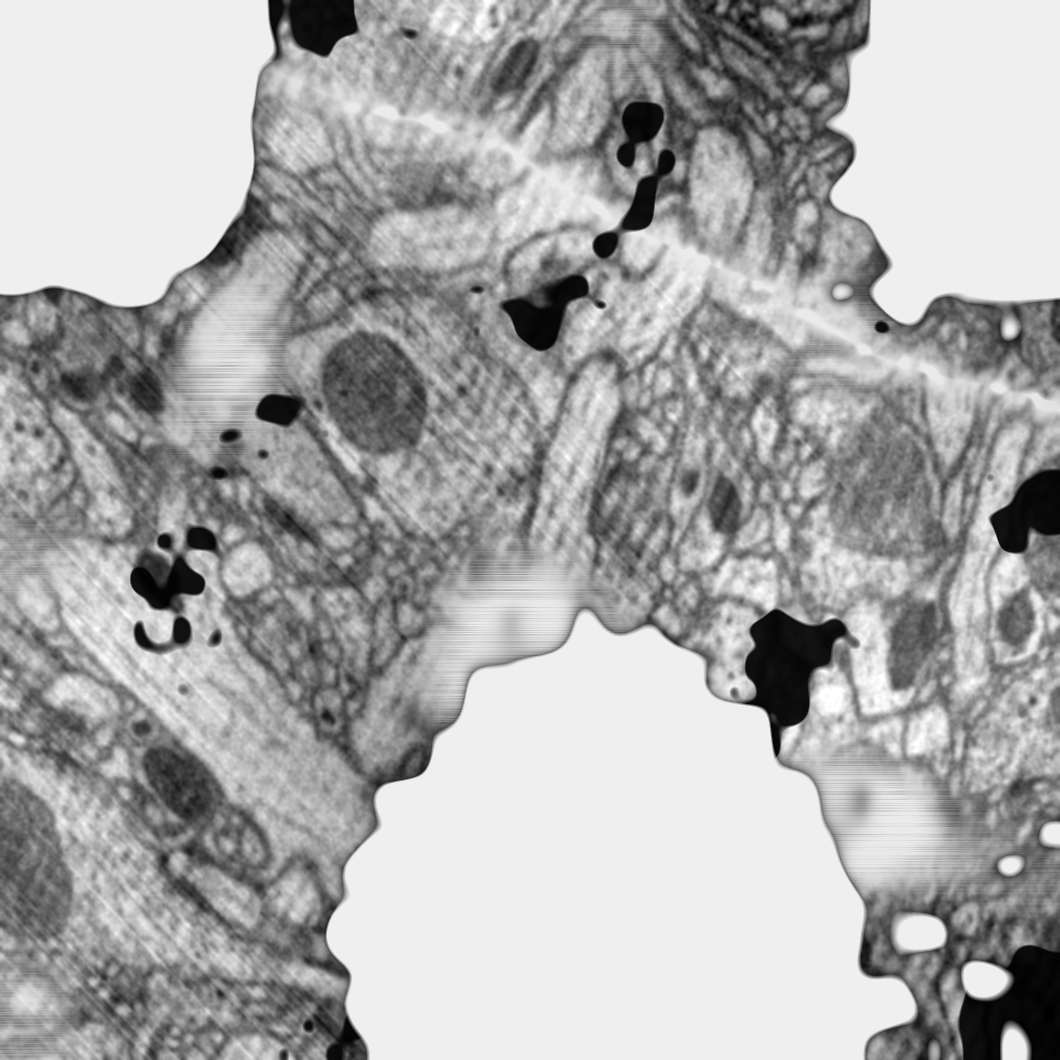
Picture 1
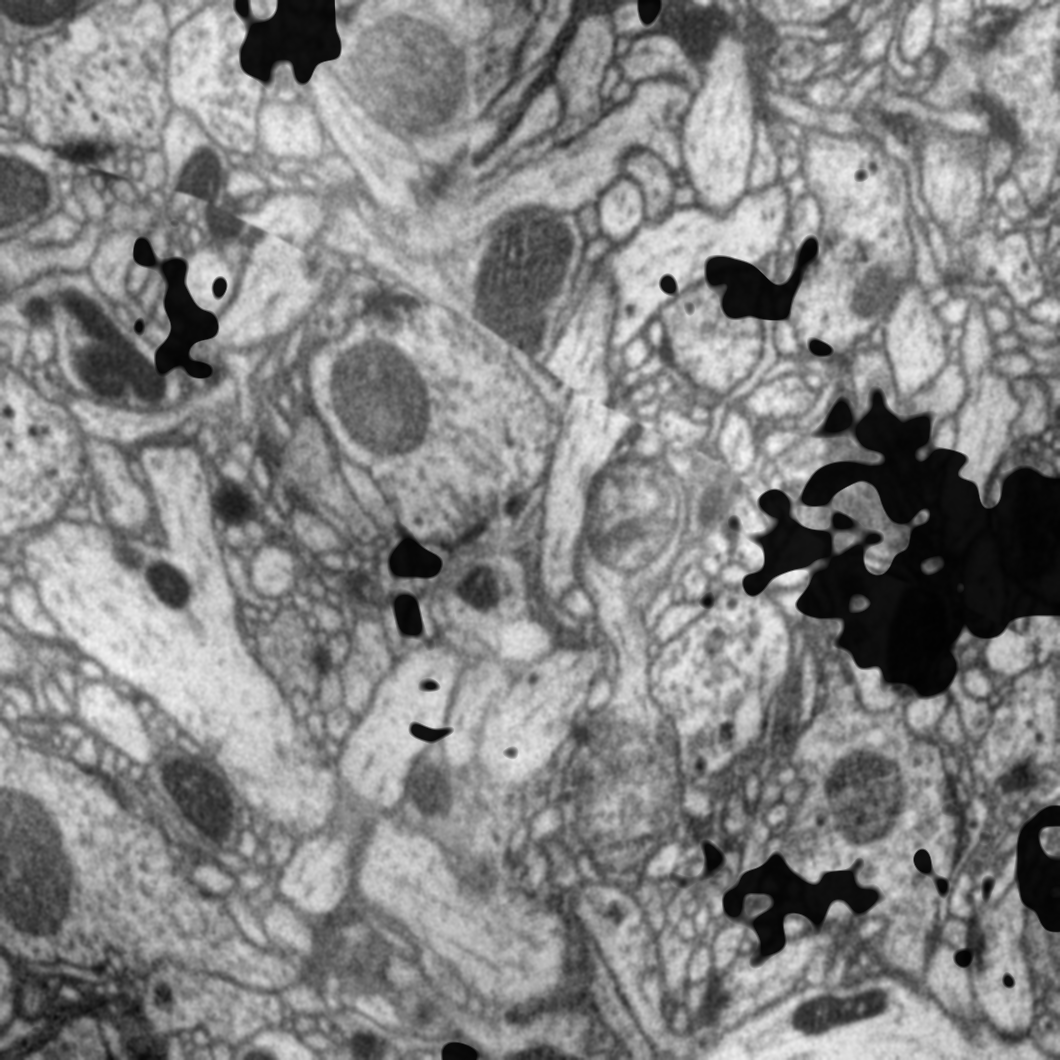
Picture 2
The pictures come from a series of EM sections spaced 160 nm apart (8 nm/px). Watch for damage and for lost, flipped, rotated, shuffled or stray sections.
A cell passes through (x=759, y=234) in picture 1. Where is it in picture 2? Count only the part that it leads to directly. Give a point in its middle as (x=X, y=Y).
(x=766, y=170)

